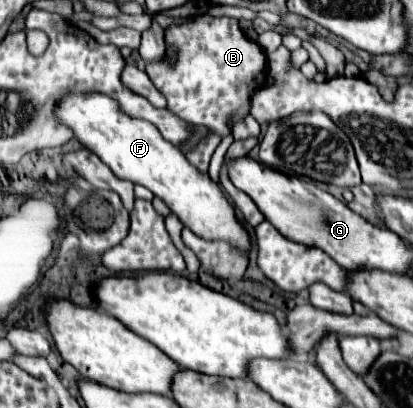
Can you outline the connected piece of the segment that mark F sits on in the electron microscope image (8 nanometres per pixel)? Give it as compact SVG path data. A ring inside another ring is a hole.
M96 92L66 94L54 108L54 116L74 132L74 138L82 146L94 150L118 178L142 184L152 190L154 196L162 198L194 234L208 240L226 240L234 246L242 246L246 252L250 250L250 238L234 218L232 204L220 186L216 186L208 174L188 164L184 154L172 142L166 142L154 124L124 114L114 98Z

